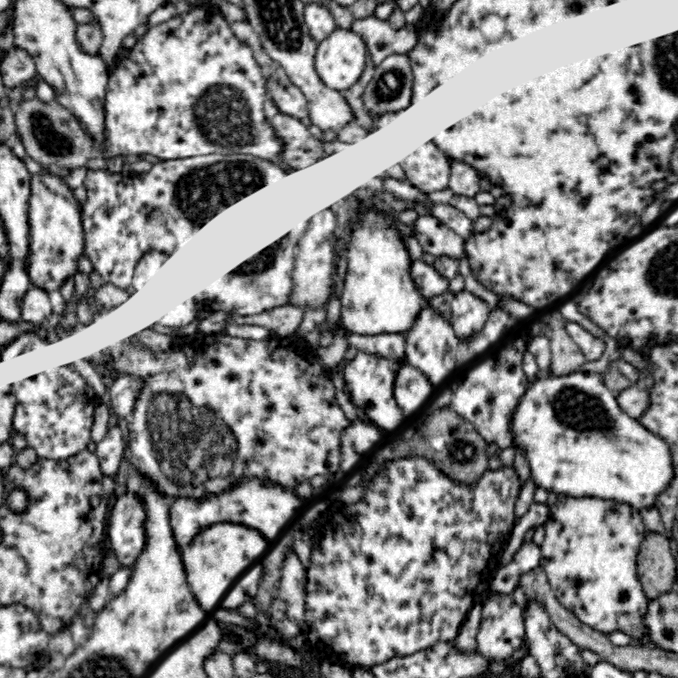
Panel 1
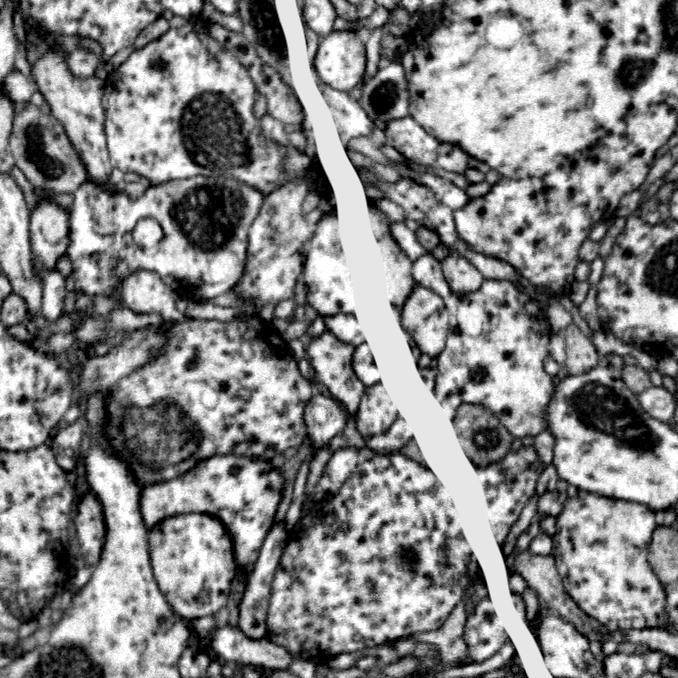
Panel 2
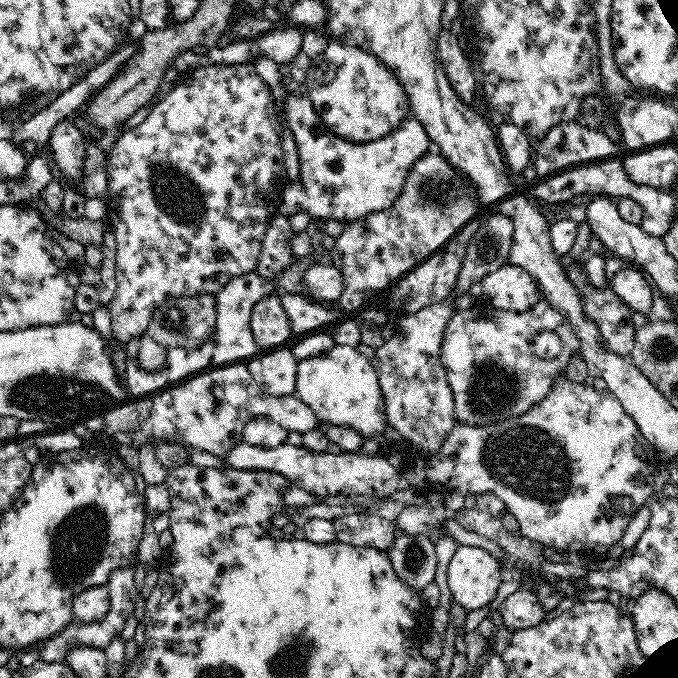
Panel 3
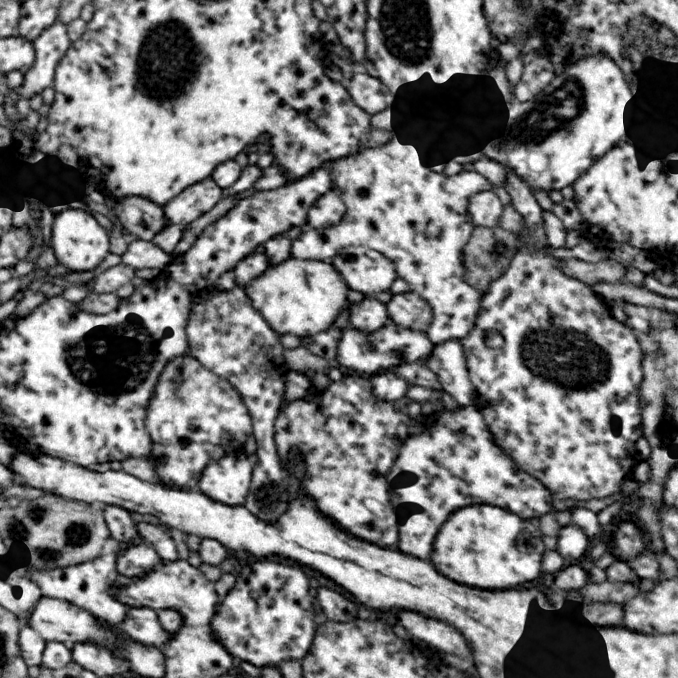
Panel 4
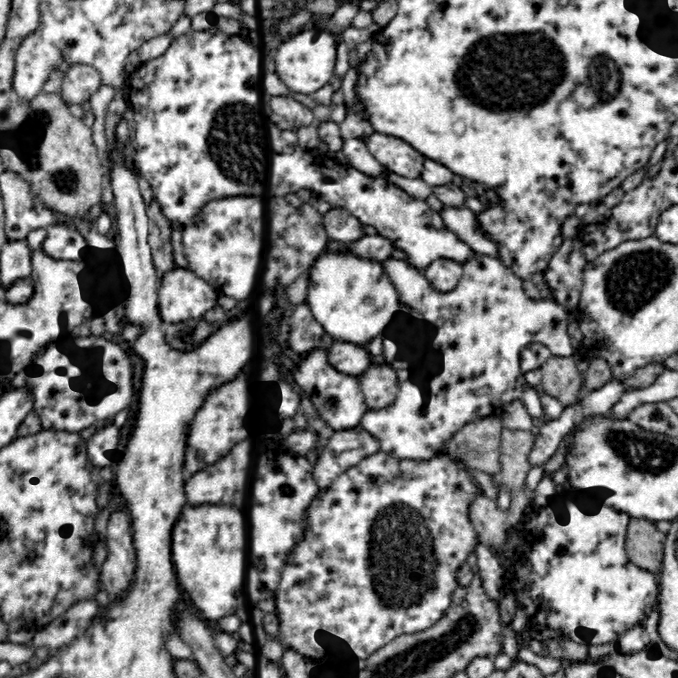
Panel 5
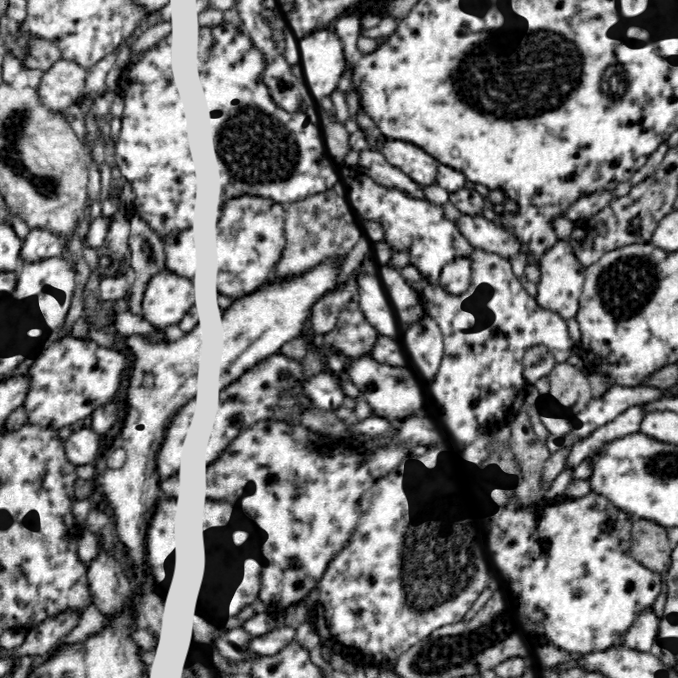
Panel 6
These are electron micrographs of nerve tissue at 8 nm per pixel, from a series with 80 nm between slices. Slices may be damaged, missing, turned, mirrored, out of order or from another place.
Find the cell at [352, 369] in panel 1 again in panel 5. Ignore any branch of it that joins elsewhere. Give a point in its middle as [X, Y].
[337, 398]

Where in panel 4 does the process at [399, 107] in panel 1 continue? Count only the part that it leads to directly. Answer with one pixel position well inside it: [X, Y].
[142, 218]

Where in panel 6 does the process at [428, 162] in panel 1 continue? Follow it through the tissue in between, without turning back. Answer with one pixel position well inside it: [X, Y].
[415, 162]

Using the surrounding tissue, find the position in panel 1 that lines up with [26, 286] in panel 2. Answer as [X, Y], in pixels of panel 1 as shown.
[38, 278]

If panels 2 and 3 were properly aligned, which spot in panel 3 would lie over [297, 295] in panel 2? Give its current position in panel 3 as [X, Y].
[377, 356]

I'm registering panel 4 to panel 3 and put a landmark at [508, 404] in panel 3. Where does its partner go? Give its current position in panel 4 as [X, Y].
[157, 389]

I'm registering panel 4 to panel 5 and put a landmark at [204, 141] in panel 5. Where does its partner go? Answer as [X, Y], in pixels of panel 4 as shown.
[97, 397]

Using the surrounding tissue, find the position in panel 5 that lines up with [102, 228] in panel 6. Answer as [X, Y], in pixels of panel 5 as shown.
[116, 230]

